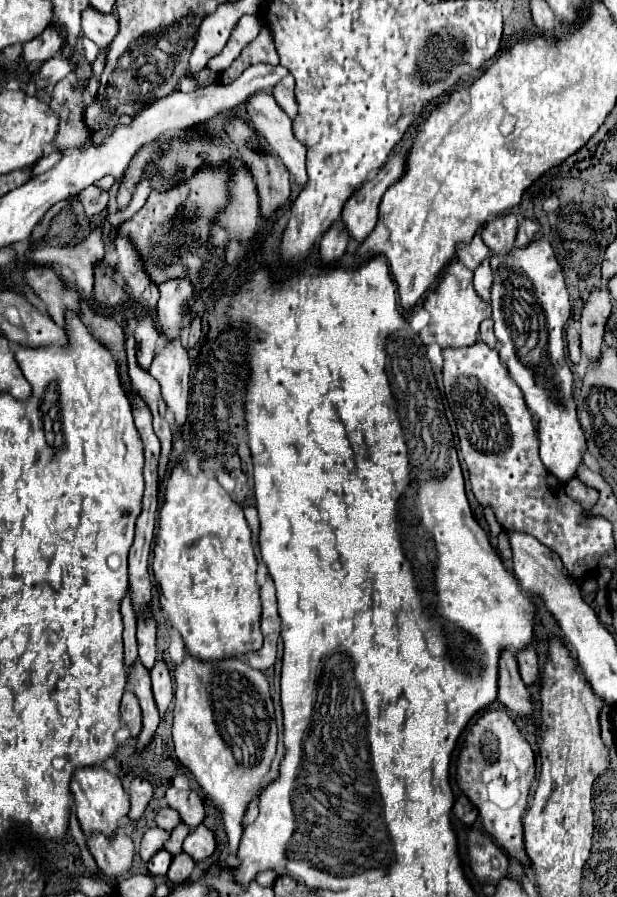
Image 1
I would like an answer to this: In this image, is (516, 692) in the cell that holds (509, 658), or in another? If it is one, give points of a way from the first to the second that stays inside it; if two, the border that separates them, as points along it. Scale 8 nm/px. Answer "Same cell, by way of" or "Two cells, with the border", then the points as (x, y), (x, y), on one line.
Same cell, by way of (514, 682)

